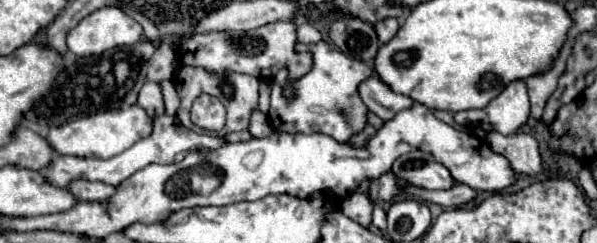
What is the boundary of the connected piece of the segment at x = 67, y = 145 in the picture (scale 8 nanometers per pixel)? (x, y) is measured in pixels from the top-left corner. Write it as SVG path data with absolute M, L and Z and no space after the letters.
M127 105L123 109L95 113L89 117L75 119L67 125L53 127L47 133L47 143L59 155L75 155L75 157L93 157L93 159L111 159L117 153L125 151L129 145L137 143L139 139L149 137L153 129L153 121L139 105Z

